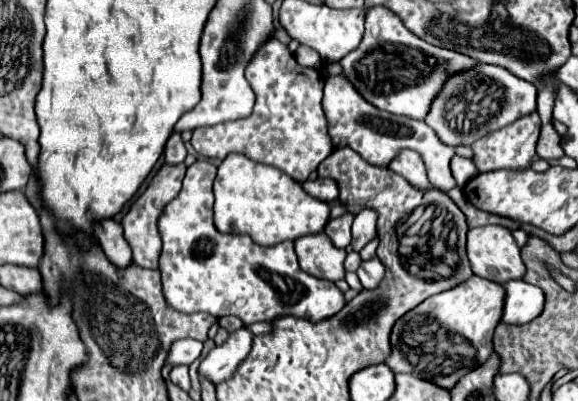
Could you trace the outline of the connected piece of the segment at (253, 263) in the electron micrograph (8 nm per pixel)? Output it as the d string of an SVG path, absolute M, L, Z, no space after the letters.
M195 161L187 167L181 193L159 219L163 237L159 269L169 307L187 315L199 311L215 317L235 315L245 325L283 315L321 321L341 311L345 305L343 293L335 283L317 279L299 267L293 241L261 247L249 235L229 235L215 227L211 189L215 175L217 167L209 161Z

